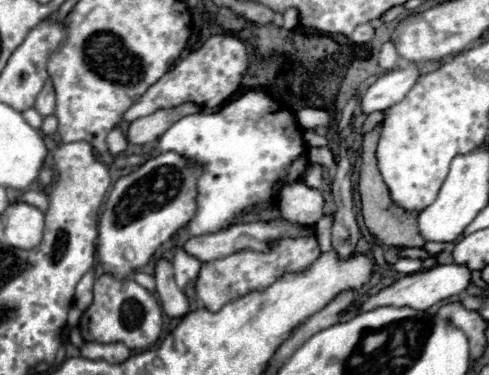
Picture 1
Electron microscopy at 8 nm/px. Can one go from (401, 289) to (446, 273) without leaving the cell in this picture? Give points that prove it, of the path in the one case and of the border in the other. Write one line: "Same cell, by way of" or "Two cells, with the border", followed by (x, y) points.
Same cell, by way of (403, 284)

